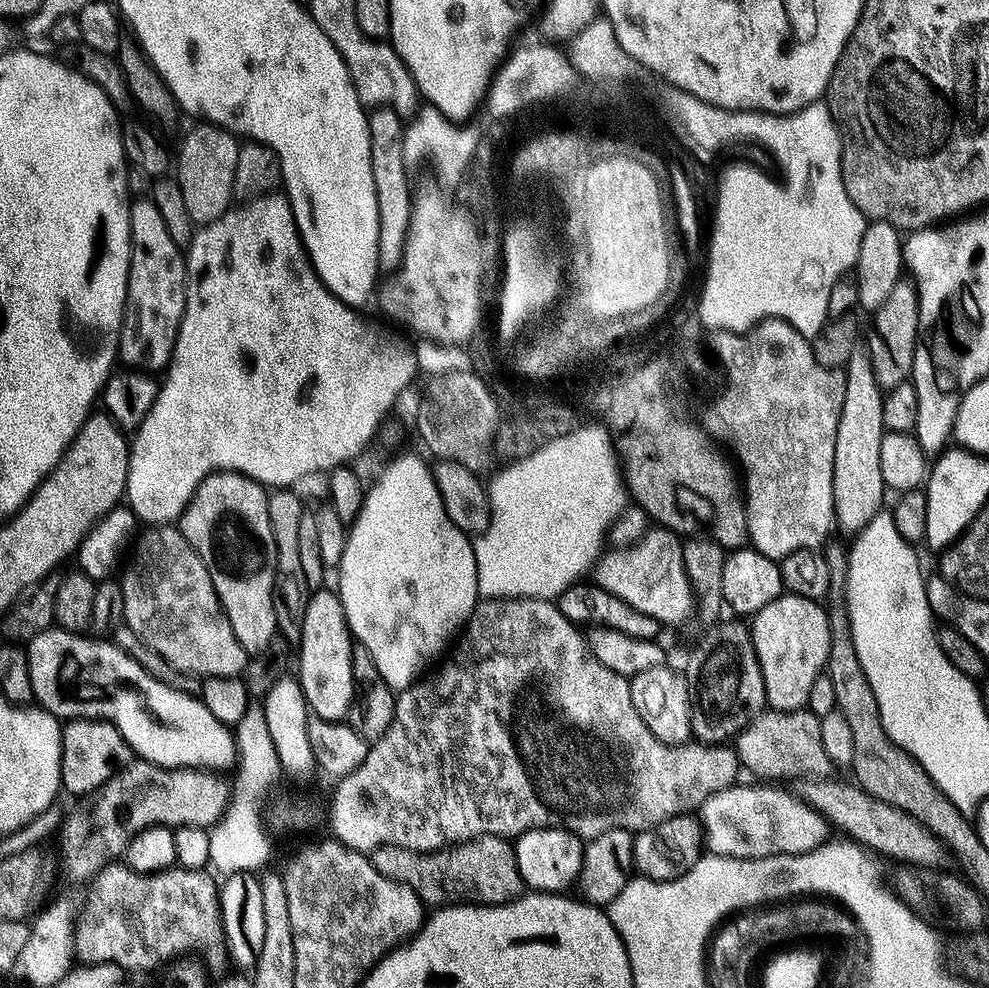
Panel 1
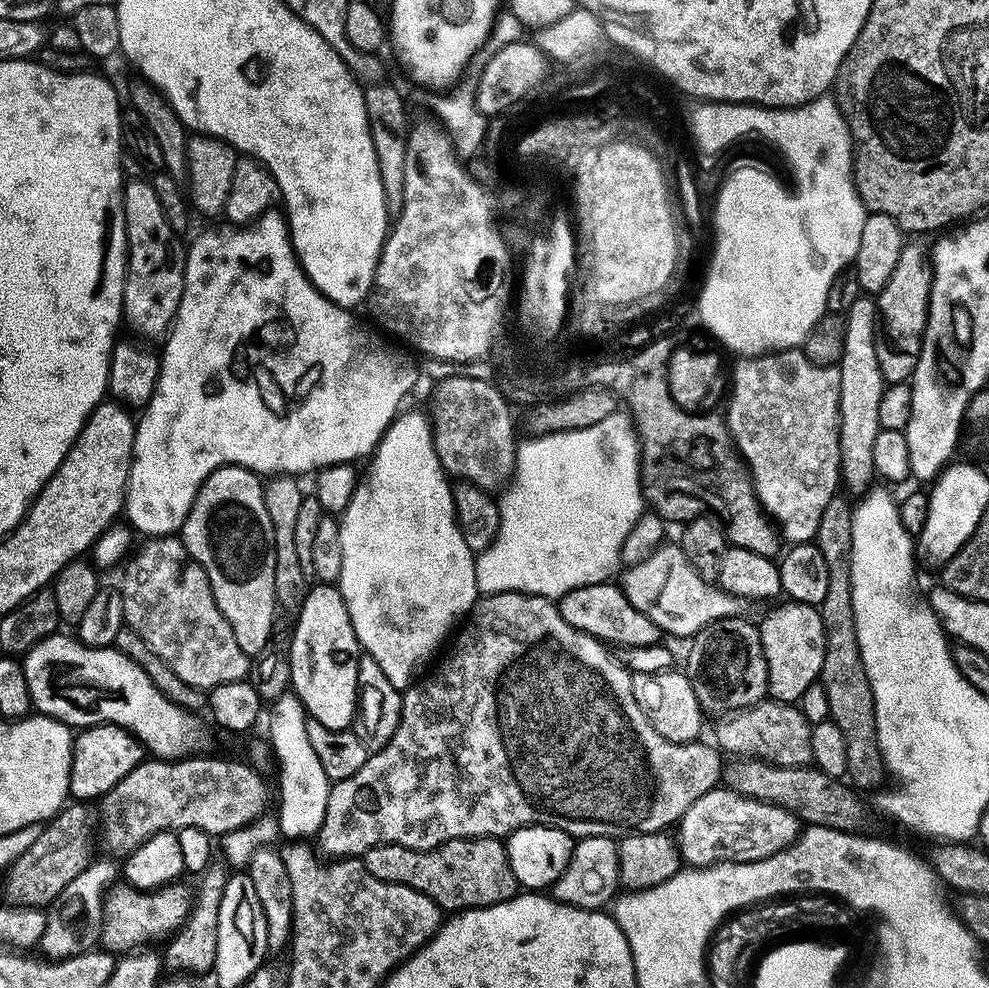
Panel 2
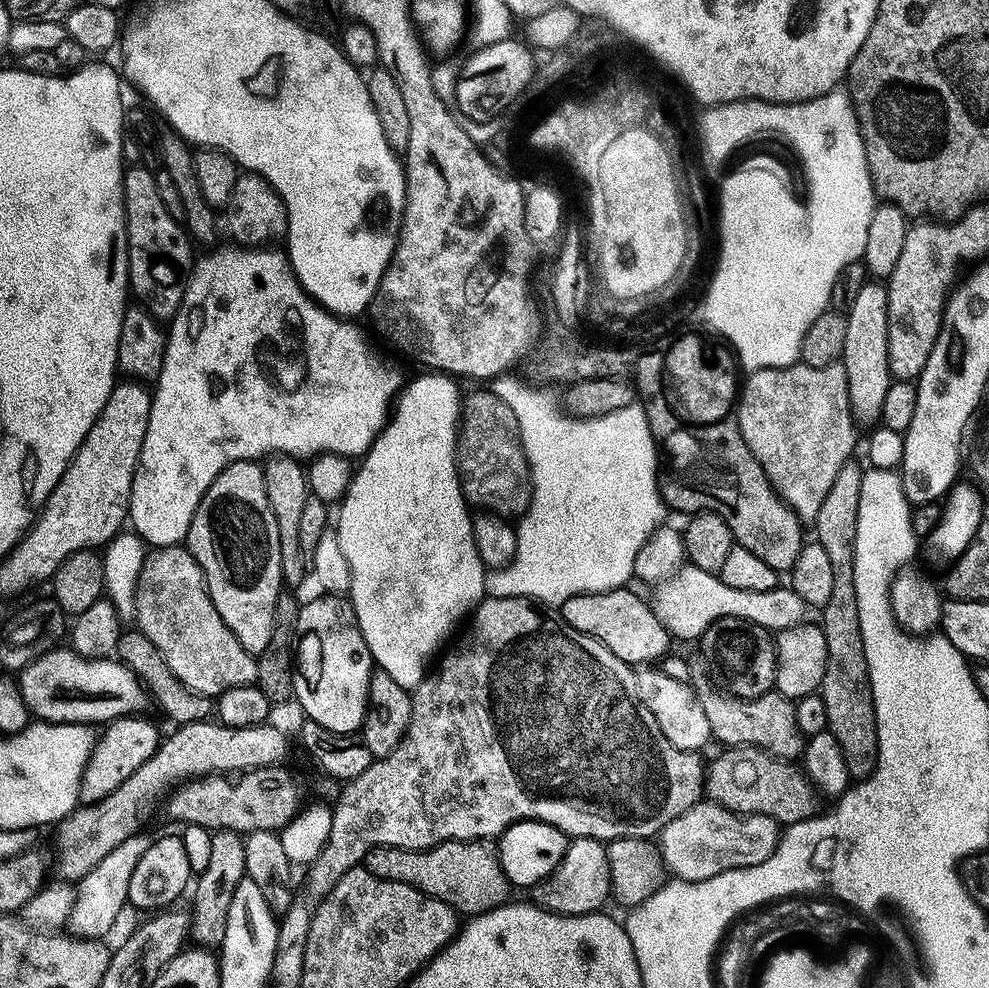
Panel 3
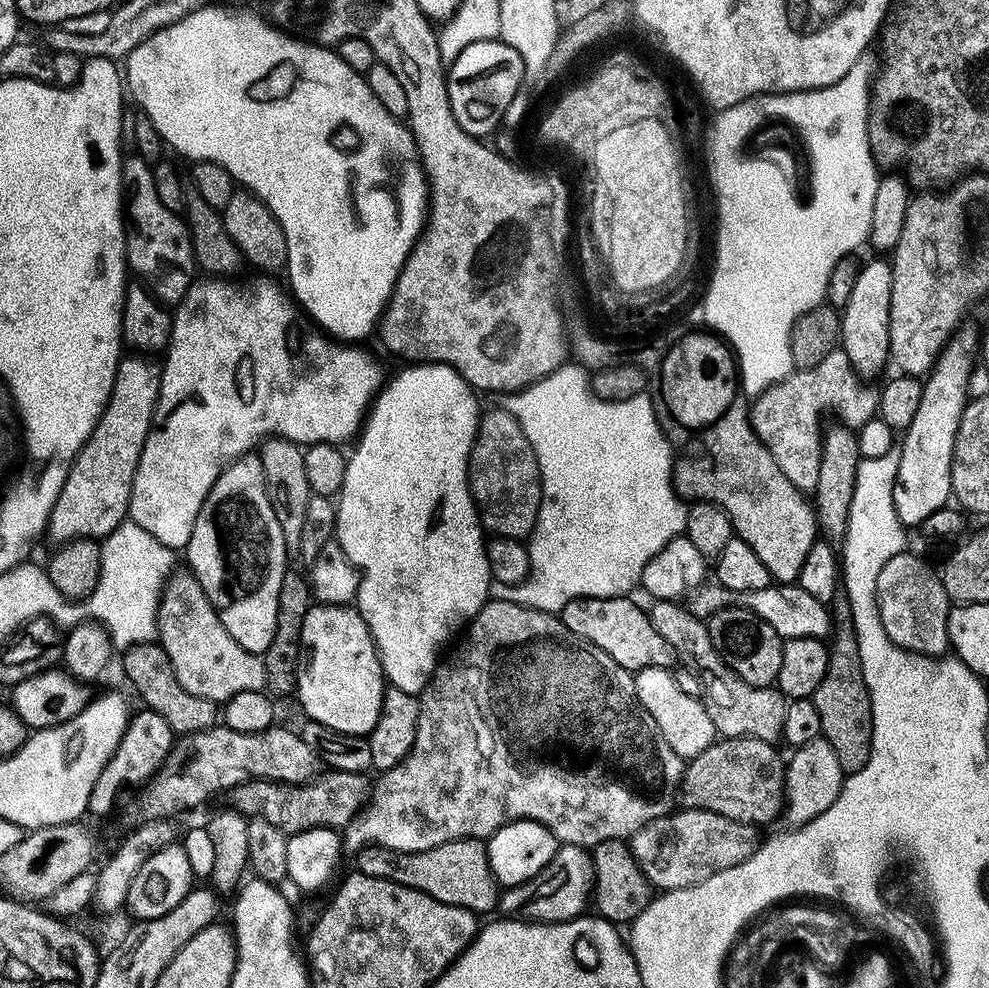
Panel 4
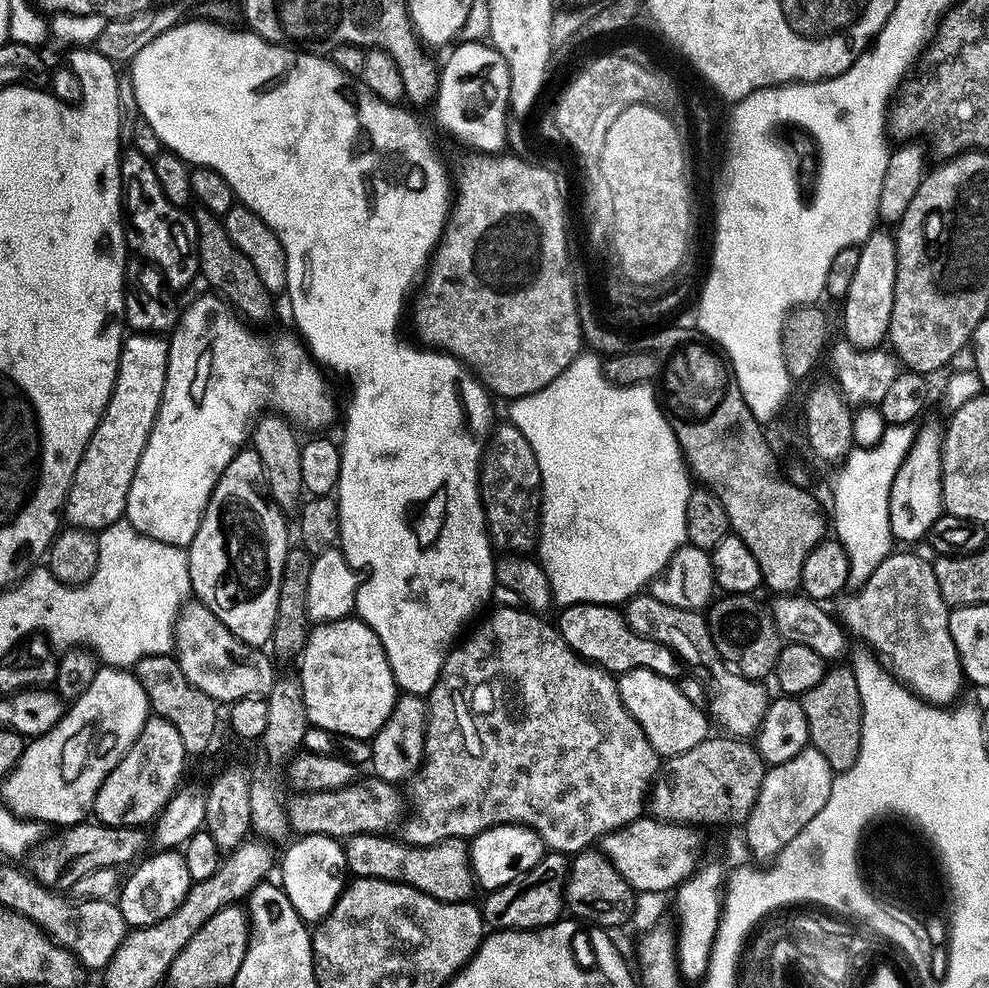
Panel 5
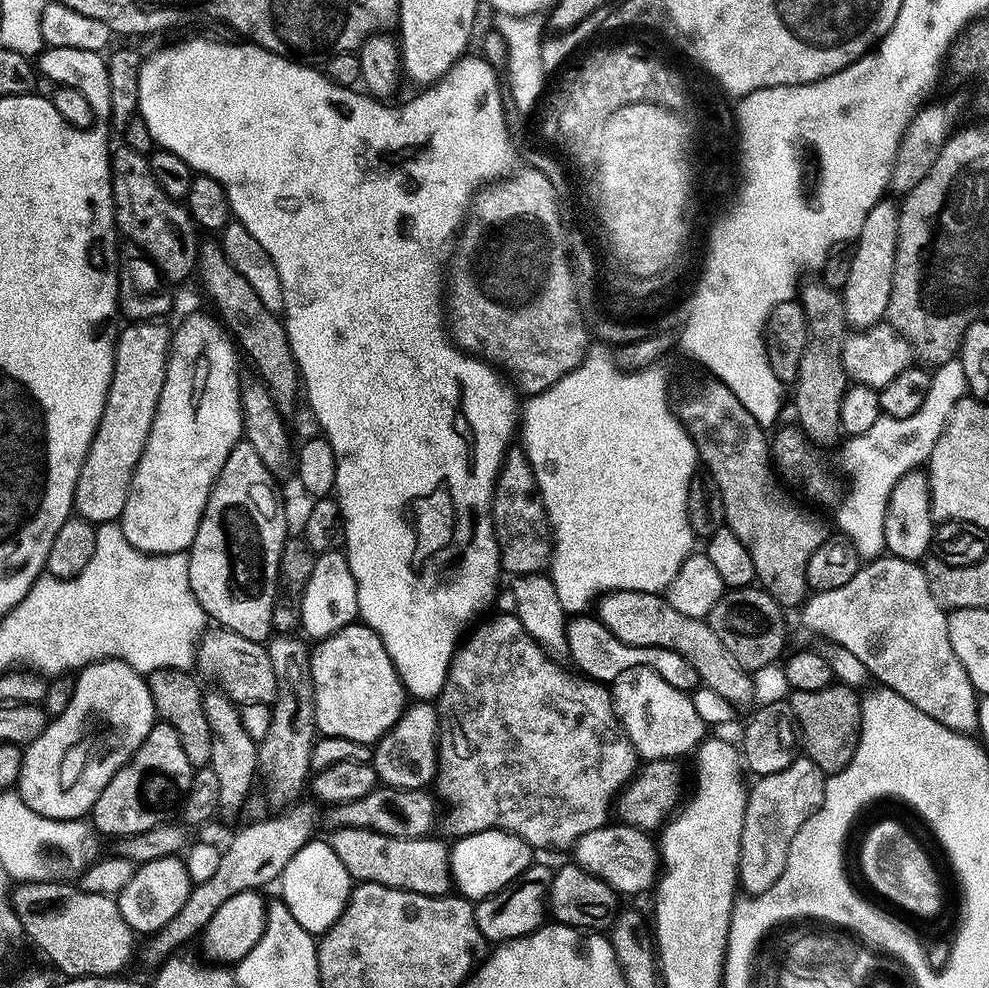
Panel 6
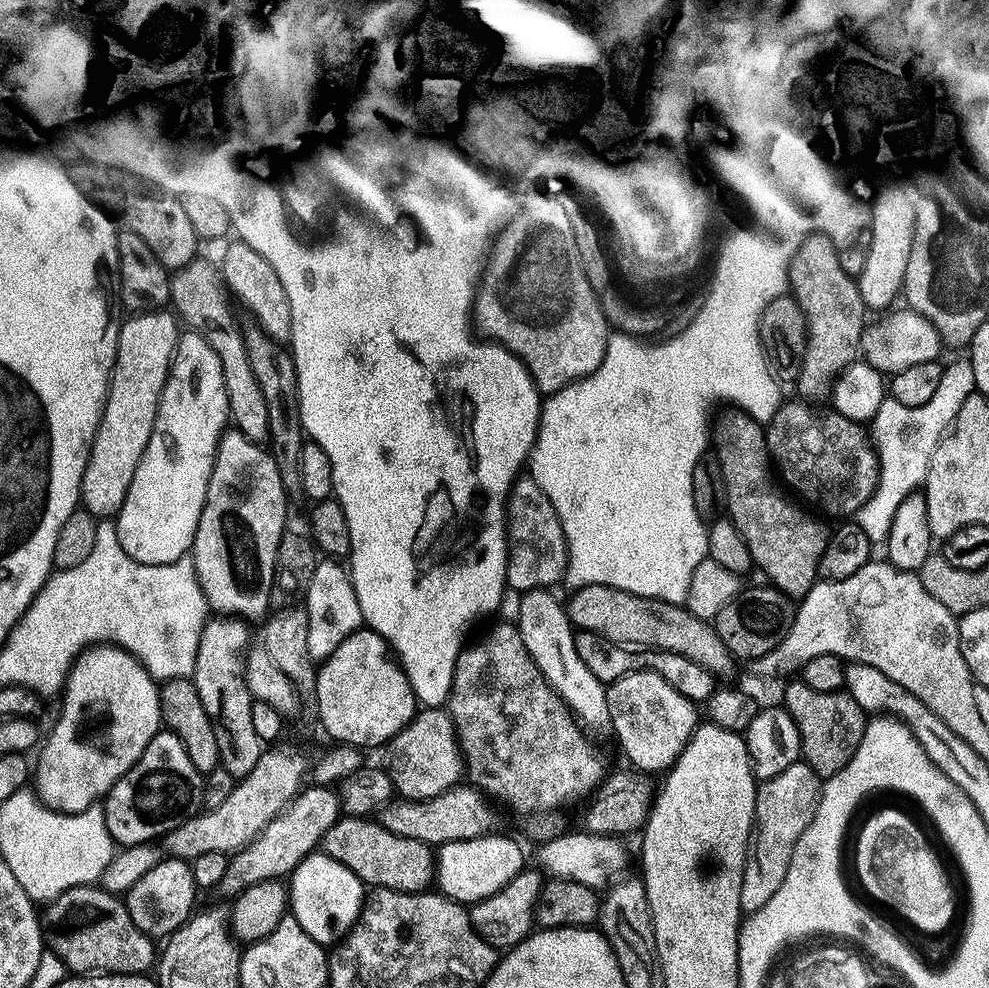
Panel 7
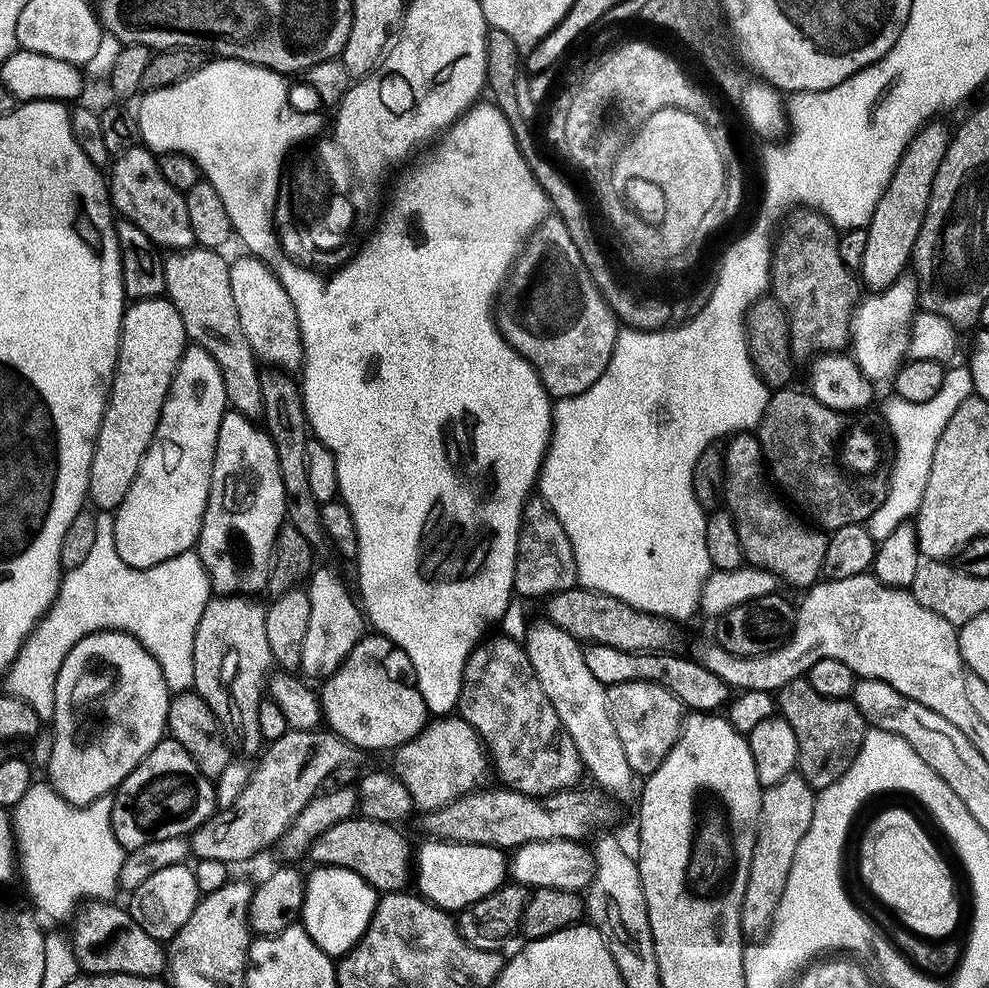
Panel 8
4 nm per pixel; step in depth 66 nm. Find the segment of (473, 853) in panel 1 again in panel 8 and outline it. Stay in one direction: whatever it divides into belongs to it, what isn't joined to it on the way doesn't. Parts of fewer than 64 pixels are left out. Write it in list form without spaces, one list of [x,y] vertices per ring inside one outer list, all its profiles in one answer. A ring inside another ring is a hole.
[[[353,818],[330,826],[308,847],[312,864],[326,867],[344,867],[360,875],[377,893],[399,892],[407,889],[414,872],[414,848],[408,845],[399,827],[377,820]]]

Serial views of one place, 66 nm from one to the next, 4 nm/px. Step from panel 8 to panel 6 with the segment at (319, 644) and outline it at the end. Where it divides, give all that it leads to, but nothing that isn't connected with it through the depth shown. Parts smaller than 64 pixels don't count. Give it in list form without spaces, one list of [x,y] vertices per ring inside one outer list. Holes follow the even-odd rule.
[[[343,551],[321,552],[317,555],[314,574],[310,574],[299,597],[298,611],[303,635],[312,642],[325,640],[330,634],[342,630],[357,619],[360,607],[356,579],[348,565],[347,555]]]

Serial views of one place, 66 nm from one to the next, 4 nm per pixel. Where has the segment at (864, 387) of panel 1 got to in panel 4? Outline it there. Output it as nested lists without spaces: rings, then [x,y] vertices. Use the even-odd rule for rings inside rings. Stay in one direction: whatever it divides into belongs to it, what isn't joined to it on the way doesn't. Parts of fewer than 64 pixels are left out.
[[[887,259],[872,260],[856,276],[848,301],[840,312],[840,344],[850,358],[854,370],[869,378],[885,363],[889,363],[890,346],[890,286],[892,265]]]

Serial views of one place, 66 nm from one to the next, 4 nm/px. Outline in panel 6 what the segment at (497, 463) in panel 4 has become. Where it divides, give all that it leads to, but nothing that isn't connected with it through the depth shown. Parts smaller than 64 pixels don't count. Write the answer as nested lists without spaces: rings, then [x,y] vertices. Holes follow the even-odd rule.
[[[511,447],[505,453],[505,461],[500,467],[495,494],[492,496],[492,521],[499,546],[501,569],[507,575],[524,576],[526,573],[545,571],[549,567],[554,543],[551,525],[536,475],[521,447]]]

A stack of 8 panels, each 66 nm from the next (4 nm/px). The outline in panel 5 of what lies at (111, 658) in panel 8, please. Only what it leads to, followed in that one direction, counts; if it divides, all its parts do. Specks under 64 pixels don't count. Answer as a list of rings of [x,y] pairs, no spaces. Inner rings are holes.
[[[107,666],[101,667],[90,682],[90,686],[85,692],[71,701],[67,705],[64,716],[56,723],[56,725],[46,734],[29,739],[24,746],[24,753],[18,762],[18,766],[10,775],[3,777],[2,784],[4,784],[4,796],[2,796],[3,803],[7,804],[9,808],[16,813],[18,817],[24,817],[26,820],[37,821],[41,825],[60,824],[56,826],[71,826],[73,824],[81,823],[85,819],[84,815],[89,815],[92,812],[92,803],[98,794],[98,790],[102,786],[102,782],[110,774],[110,770],[114,770],[114,766],[118,766],[118,762],[122,762],[122,758],[134,746],[134,742],[138,738],[138,734],[142,734],[144,723],[147,722],[150,715],[148,707],[148,699],[142,690],[142,686],[136,681],[135,675],[131,671],[122,668],[110,668]]]

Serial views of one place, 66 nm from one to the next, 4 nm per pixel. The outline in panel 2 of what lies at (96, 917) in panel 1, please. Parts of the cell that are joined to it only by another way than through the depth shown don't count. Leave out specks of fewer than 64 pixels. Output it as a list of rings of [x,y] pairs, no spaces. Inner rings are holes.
[[[127,882],[113,884],[104,898],[104,919],[100,922],[99,943],[113,954],[127,954],[151,945],[151,940],[163,941],[179,932],[194,903],[193,893],[189,889],[187,892],[182,885],[177,882],[165,888],[156,888],[153,892],[140,892]]]

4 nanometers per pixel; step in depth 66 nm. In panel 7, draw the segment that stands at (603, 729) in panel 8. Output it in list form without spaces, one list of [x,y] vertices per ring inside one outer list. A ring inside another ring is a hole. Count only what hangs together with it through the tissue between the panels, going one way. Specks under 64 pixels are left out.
[[[547,588],[531,589],[529,592],[523,593],[523,595],[519,597],[520,605],[516,608],[514,623],[516,627],[520,629],[520,637],[526,646],[526,650],[530,654],[530,658],[534,658],[538,670],[544,675],[544,681],[561,696],[564,700],[564,705],[568,708],[568,711],[572,713],[573,717],[575,717],[585,729],[607,729],[609,722],[608,703],[606,702],[606,684],[599,681],[598,678],[586,668],[582,659],[579,658],[578,651],[575,650],[575,638],[577,633],[572,627],[565,605],[554,593],[556,592]]]

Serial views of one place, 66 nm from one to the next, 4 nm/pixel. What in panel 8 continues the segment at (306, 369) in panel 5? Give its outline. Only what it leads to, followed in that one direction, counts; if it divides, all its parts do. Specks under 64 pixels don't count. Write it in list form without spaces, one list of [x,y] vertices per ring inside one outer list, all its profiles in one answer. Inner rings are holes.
[[[189,343],[168,387],[168,397],[160,411],[154,438],[142,458],[142,466],[126,498],[114,512],[114,542],[118,558],[122,558],[126,566],[158,566],[189,551],[200,539],[218,426],[225,411],[224,383],[218,362],[197,344]]]

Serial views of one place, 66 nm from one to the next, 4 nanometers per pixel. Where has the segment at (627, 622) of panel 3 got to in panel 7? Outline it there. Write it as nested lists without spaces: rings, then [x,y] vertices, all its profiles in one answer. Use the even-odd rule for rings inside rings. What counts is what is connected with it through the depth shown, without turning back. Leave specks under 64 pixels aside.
[[[579,631],[575,638],[575,650],[578,651],[578,656],[585,663],[586,668],[605,684],[612,683],[630,672],[650,671],[665,678],[666,682],[674,686],[674,690],[696,704],[707,701],[716,689],[716,678],[712,673],[706,671],[704,667],[698,666],[697,663],[690,662],[689,659],[684,659],[681,655],[674,655],[673,652],[667,652],[664,649],[623,648],[619,644],[602,639],[593,632]]]

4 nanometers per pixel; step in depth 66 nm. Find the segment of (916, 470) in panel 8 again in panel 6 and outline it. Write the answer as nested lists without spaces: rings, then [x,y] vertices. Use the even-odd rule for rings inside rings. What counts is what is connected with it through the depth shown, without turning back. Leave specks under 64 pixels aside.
[[[960,359],[939,365],[932,372],[930,394],[922,402],[922,410],[910,414],[910,418],[894,418],[881,414],[878,422],[866,430],[866,434],[848,436],[843,441],[840,460],[852,479],[852,489],[843,493],[836,512],[836,524],[843,535],[854,542],[861,558],[875,558],[885,551],[884,519],[888,499],[898,482],[907,472],[919,469],[934,450],[942,430],[947,426],[954,406],[965,399],[968,392],[966,370]]]

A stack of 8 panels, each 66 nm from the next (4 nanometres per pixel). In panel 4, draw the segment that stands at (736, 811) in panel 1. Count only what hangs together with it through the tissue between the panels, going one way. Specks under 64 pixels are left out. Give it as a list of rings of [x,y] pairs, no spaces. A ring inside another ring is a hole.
[[[684,808],[640,827],[630,838],[630,851],[653,889],[689,888],[753,856],[758,847],[756,832],[755,824],[734,822],[701,808]]]

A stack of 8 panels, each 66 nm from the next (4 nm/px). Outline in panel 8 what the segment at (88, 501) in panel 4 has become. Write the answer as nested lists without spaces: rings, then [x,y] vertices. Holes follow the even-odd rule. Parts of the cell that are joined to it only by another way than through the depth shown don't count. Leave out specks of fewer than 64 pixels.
[[[166,298],[134,300],[125,307],[112,389],[108,391],[108,404],[96,435],[88,475],[87,499],[91,503],[93,500],[97,509],[115,510],[126,498],[156,433],[168,387],[185,347],[182,318]]]

